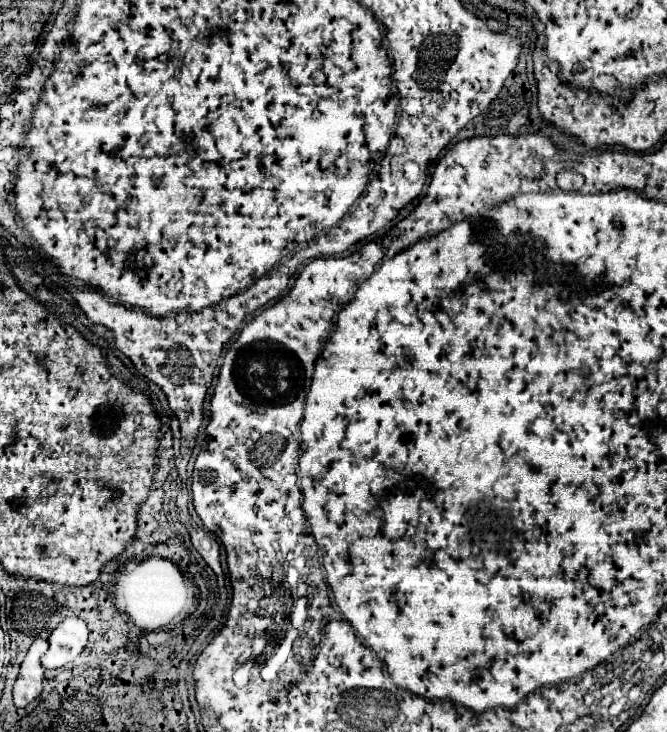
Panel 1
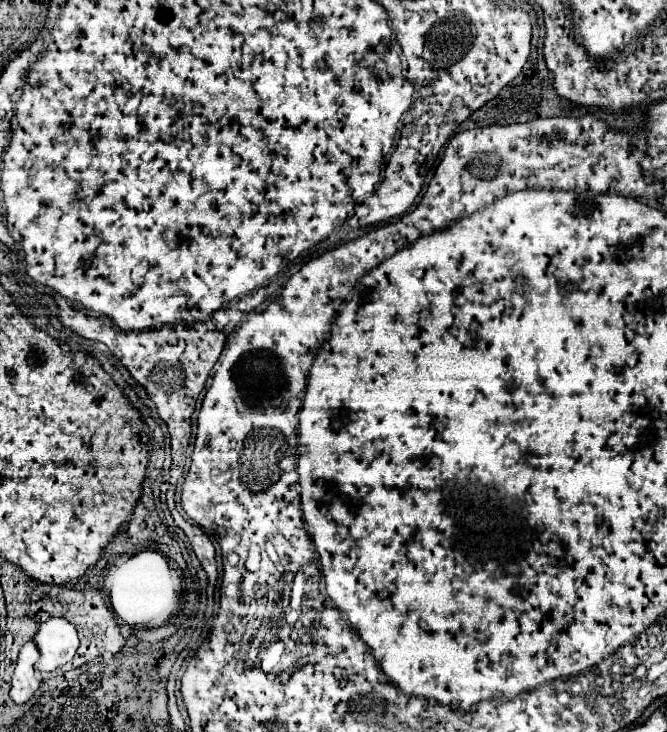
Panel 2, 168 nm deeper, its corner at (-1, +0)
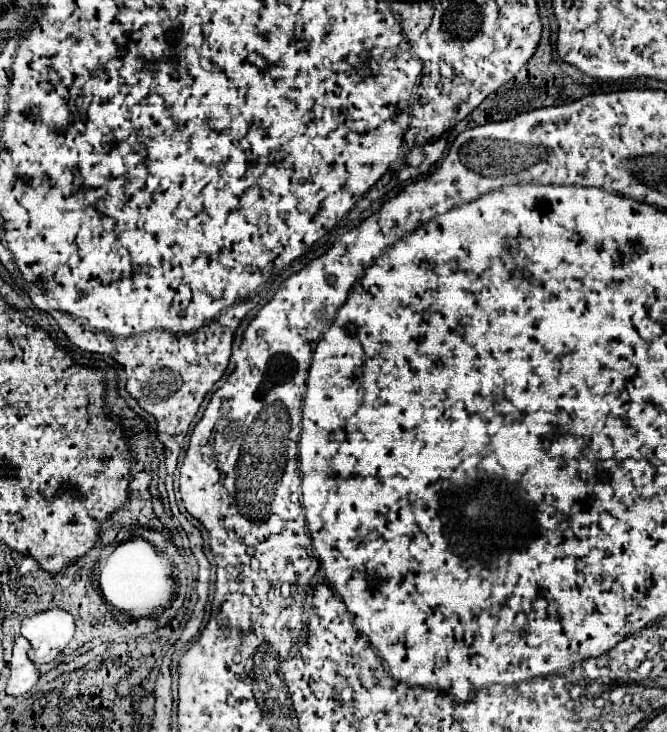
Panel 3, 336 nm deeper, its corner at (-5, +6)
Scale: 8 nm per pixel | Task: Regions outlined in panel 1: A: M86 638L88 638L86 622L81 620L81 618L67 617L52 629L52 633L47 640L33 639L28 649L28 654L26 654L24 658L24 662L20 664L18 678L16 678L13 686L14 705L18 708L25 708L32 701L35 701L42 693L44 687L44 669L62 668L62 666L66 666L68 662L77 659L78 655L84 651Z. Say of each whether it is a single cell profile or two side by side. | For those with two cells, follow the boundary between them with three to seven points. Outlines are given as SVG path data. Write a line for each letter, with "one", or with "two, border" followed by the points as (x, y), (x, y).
A: two, border (47, 640), (47, 650), (39, 658), (44, 668)

